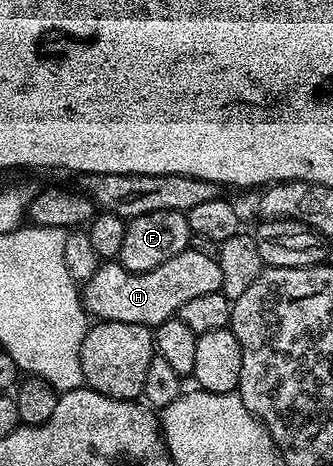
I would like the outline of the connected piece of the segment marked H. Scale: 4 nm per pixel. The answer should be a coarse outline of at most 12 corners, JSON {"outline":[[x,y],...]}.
{"outline":[[189,247],[149,273],[104,263],[93,318],[155,327],[219,293],[215,256]]}

